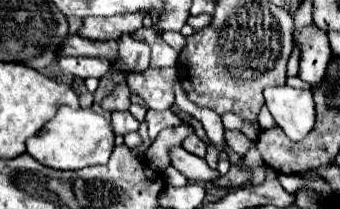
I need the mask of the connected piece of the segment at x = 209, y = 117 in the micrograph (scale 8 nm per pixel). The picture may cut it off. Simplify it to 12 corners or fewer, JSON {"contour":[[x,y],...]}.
{"contour":[[177,83],[175,103],[181,111],[203,125],[219,151],[227,145],[223,139],[221,117],[215,111],[201,109],[185,99]]}

